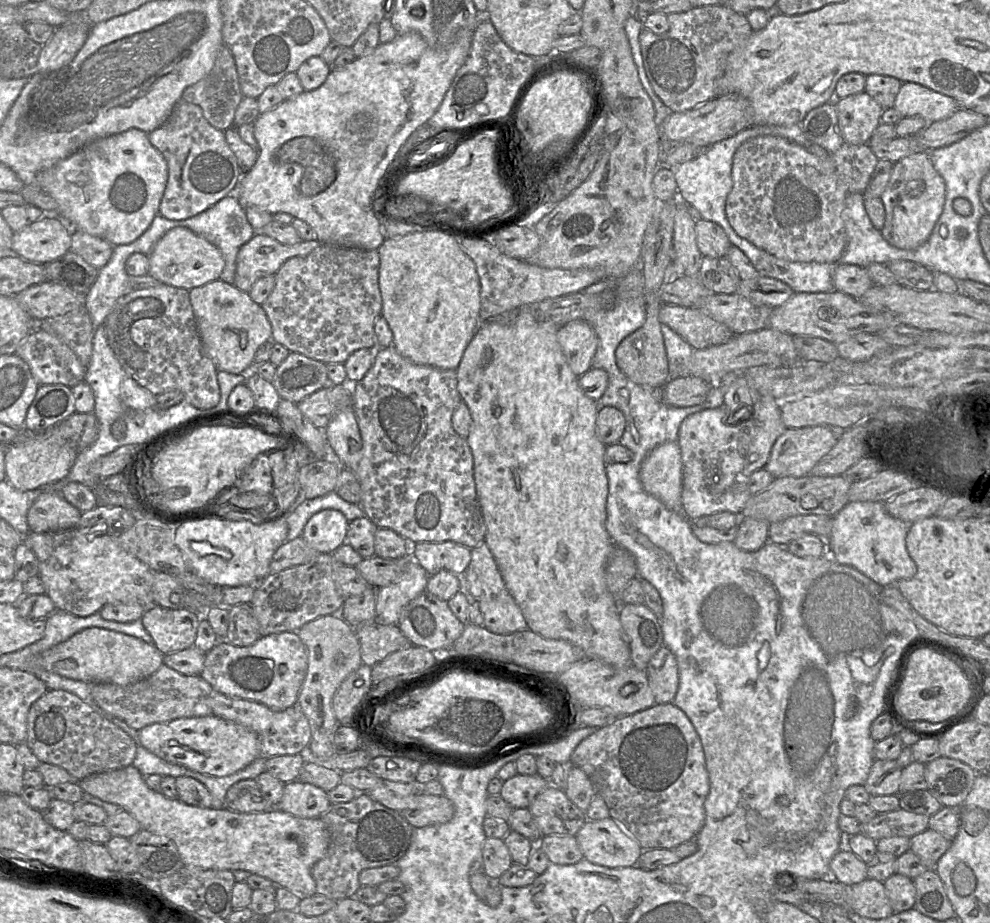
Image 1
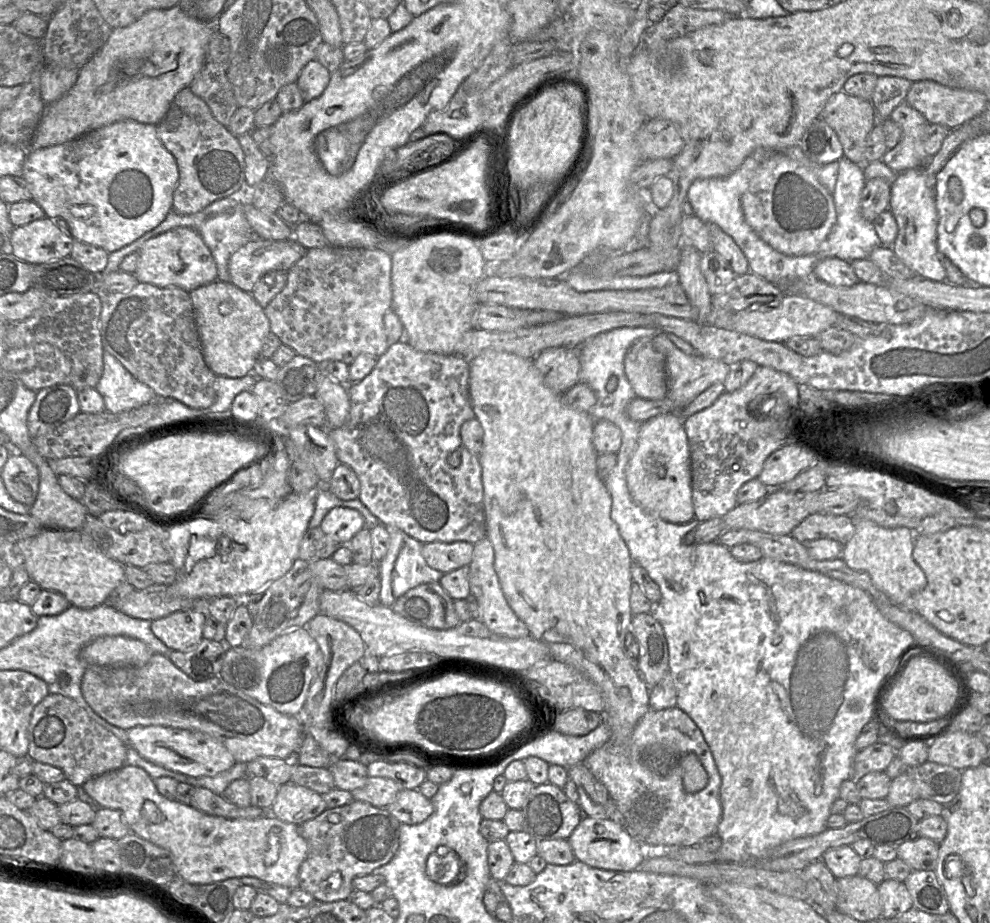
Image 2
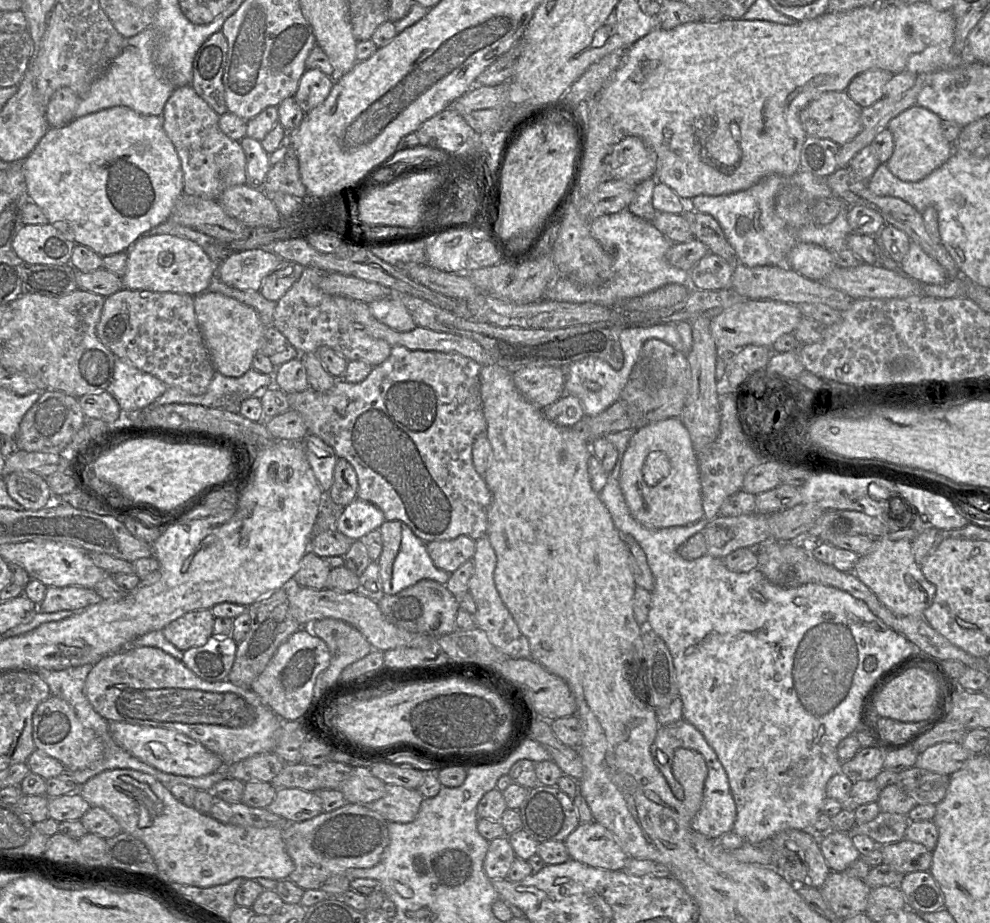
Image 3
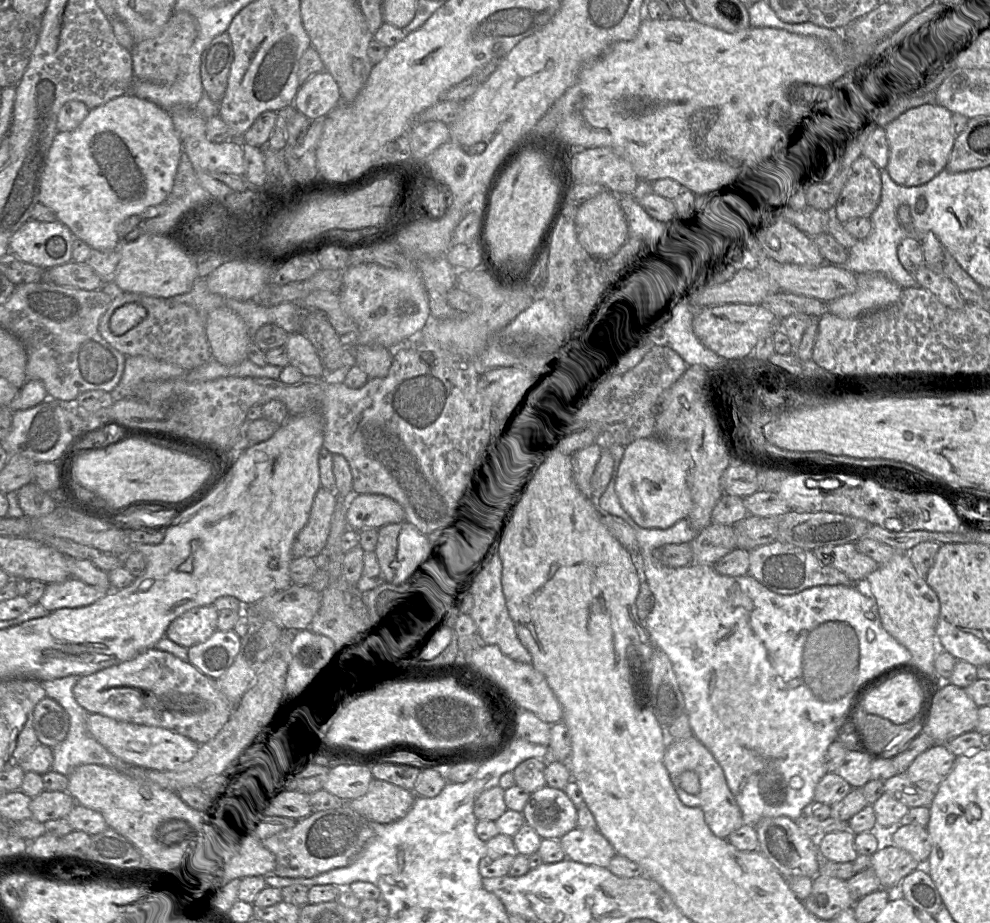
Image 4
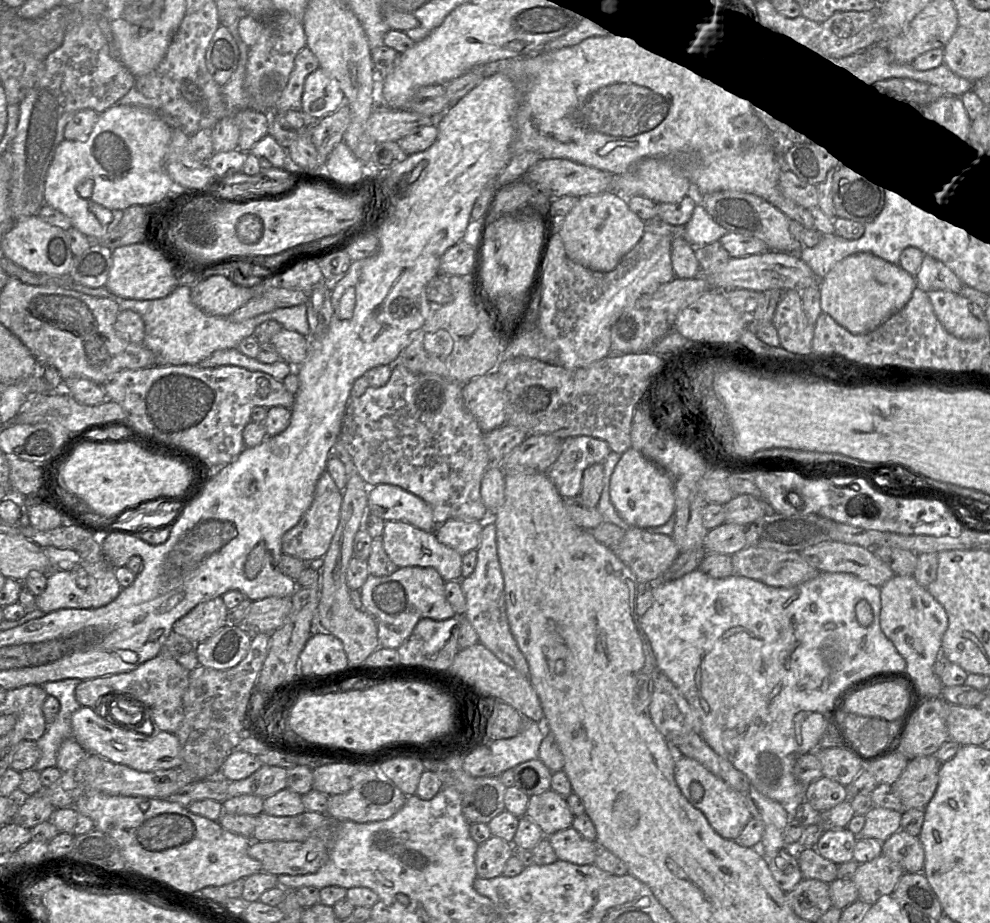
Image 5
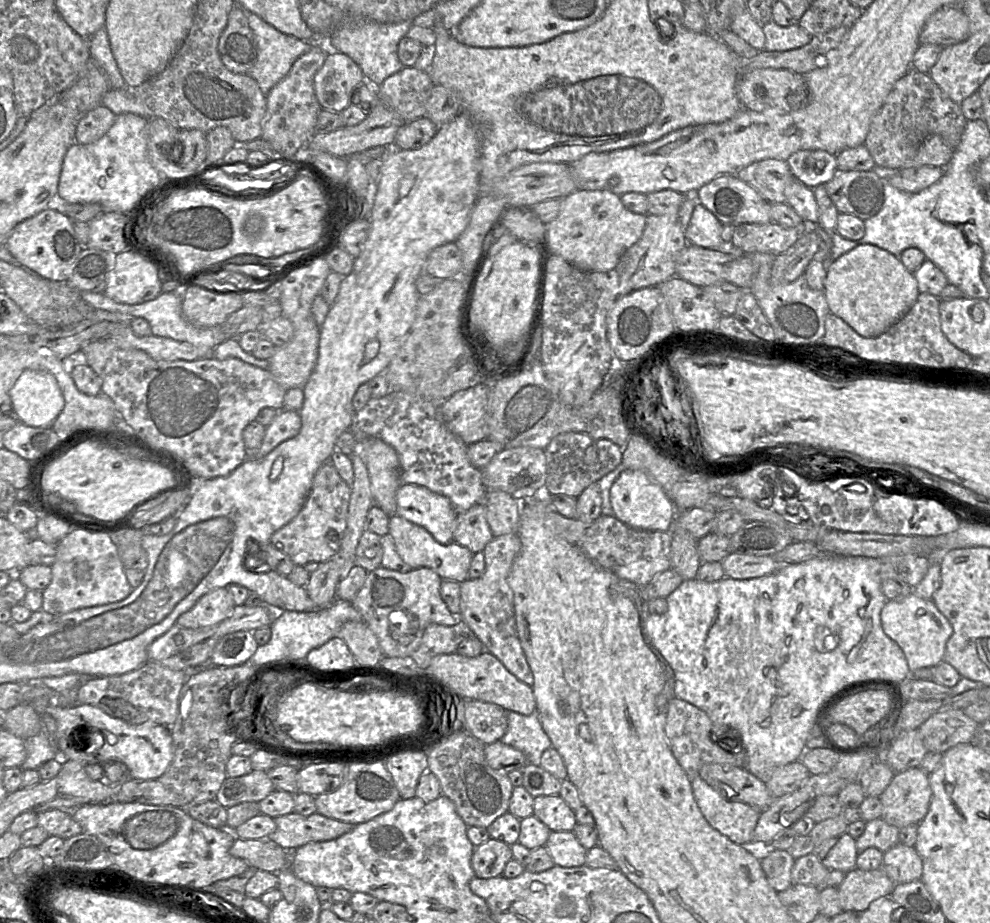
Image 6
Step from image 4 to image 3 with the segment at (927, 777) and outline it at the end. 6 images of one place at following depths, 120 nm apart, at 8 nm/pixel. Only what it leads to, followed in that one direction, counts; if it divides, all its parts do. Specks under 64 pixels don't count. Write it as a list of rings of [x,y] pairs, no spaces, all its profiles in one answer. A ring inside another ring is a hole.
[[[940,742],[921,752],[914,767],[938,774],[951,775],[959,770],[972,756],[972,753],[961,743]]]

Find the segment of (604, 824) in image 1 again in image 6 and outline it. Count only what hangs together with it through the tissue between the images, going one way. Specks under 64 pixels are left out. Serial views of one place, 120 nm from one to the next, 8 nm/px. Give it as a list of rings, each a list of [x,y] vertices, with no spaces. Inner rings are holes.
[[[551,831],[545,847],[554,863],[562,867],[582,866],[586,863],[587,849],[572,831]]]

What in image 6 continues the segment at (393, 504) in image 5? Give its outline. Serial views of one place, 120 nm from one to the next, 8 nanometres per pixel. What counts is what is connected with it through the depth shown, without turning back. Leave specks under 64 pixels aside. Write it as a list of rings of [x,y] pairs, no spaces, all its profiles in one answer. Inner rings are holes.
[[[402,483],[396,502],[396,515],[425,528],[441,544],[453,541],[458,512],[447,497],[424,486]]]

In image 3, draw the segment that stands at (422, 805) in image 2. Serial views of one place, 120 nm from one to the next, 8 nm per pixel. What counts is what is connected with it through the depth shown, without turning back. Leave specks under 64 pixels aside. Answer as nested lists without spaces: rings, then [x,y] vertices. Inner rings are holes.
[[[387,785],[385,796],[368,806],[388,822],[410,823],[416,818],[423,799],[417,789]]]

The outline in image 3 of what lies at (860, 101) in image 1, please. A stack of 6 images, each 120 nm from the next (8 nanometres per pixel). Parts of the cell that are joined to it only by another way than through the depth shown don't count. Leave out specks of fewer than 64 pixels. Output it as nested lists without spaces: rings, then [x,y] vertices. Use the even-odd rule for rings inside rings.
[[[847,91],[824,92],[811,100],[800,113],[807,136],[829,139],[843,146],[861,129],[862,107]]]

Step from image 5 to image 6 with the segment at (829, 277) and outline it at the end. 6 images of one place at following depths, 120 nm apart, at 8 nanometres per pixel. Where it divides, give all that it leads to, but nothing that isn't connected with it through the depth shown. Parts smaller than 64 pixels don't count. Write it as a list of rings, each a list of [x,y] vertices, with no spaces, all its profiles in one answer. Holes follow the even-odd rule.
[[[872,244],[859,245],[827,263],[824,294],[830,313],[841,318],[862,337],[877,337],[886,332],[912,308],[919,293],[914,274],[906,269],[900,258]]]

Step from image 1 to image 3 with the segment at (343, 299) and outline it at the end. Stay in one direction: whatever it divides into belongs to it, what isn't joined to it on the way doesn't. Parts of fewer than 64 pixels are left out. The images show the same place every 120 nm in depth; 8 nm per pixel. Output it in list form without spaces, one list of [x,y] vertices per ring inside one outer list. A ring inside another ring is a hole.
[[[305,267],[300,278],[295,282],[295,284],[290,288],[290,290],[277,302],[275,313],[274,313],[273,326],[276,327],[286,337],[288,344],[296,348],[300,354],[315,353],[319,347],[328,346],[329,348],[333,349],[335,352],[340,354],[342,357],[344,357],[347,361],[362,361],[371,365],[372,367],[380,365],[389,357],[391,352],[390,345],[383,340],[376,339],[368,335],[359,325],[357,325],[352,320],[352,318],[347,312],[341,310],[341,308],[335,302],[335,297],[324,293],[319,288],[321,273],[337,273],[337,272],[321,272],[321,270],[319,269]]]

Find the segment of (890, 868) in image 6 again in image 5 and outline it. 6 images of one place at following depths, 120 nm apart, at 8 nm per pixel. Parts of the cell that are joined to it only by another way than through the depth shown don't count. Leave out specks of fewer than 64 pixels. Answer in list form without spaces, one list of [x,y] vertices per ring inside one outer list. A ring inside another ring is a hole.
[[[900,829],[882,843],[882,854],[897,862],[905,872],[922,872],[924,849],[918,836]]]

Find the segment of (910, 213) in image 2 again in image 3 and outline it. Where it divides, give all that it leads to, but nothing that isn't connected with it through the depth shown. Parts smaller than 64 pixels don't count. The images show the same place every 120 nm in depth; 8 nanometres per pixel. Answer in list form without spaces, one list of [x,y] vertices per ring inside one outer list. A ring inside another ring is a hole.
[[[914,241],[899,266],[903,274],[919,283],[942,284],[949,279],[945,269]]]

